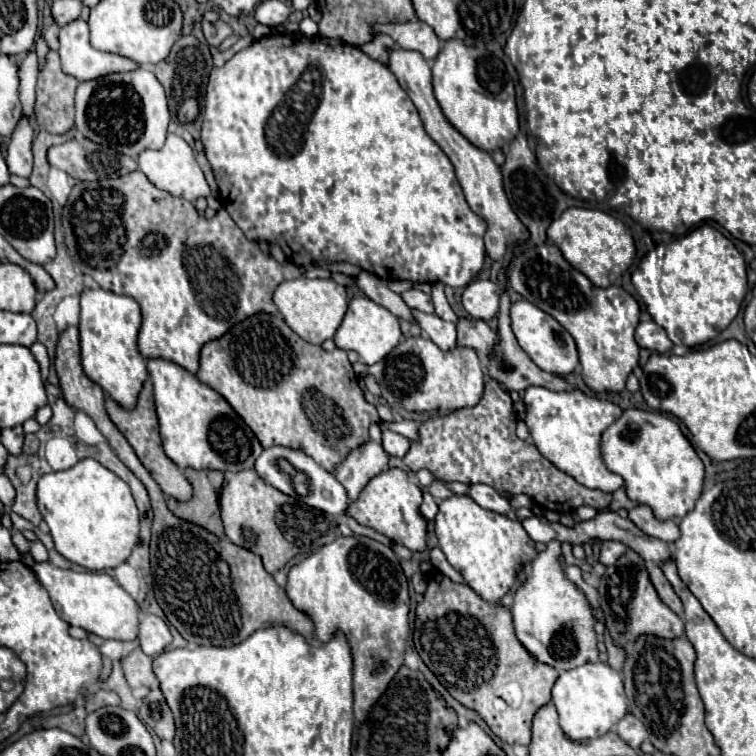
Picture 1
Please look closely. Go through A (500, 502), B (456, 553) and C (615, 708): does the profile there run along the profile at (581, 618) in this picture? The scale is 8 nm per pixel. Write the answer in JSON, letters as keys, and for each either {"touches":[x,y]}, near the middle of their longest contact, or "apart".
{"A":"apart","B":{"touches":[527,562]},"C":{"touches":[579,666]}}

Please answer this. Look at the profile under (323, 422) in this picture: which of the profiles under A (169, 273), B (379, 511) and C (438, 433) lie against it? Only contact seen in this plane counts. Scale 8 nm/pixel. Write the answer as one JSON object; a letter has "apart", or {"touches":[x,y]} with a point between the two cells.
{"A":{"touches":[227,332]},"B":"apart","C":"apart"}

